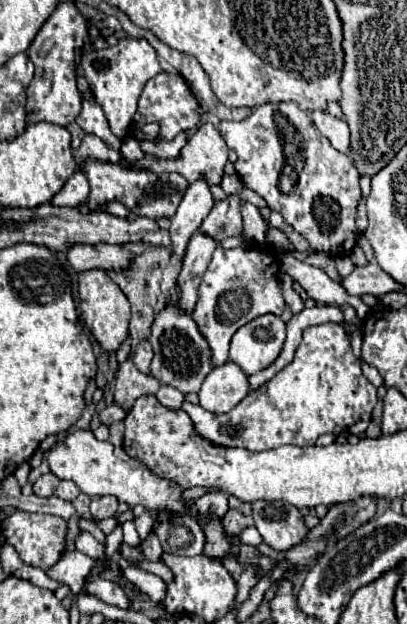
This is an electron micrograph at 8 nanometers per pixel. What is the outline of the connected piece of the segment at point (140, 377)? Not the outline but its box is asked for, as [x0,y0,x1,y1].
[115,353,161,409]

